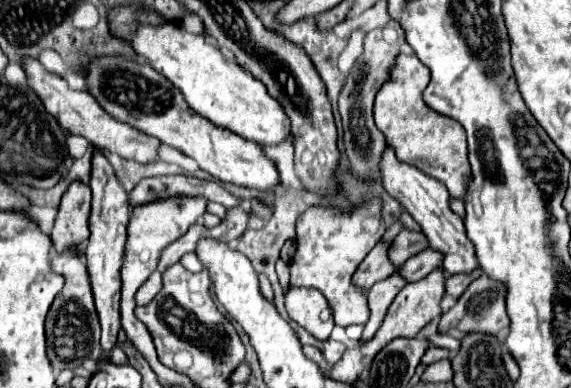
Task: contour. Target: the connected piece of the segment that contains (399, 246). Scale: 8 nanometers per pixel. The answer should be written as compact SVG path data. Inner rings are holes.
M404 229L400 235L396 235L396 239L392 243L390 259L396 267L400 267L400 265L404 265L404 261L408 261L408 257L414 257L424 247L428 247L428 241L424 241L424 233Z

